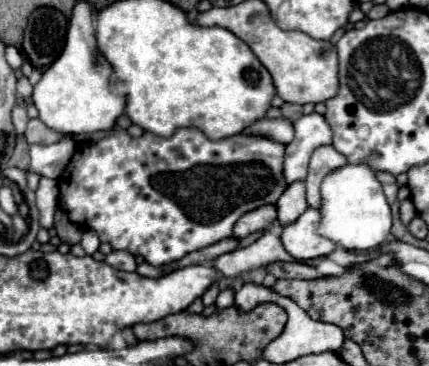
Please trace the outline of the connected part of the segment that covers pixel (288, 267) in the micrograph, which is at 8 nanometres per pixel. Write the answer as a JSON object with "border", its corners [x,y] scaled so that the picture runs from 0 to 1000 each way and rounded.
{"border":[[[634,719],[625,730],[625,740],[643,757],[643,762],[741,762],[755,757],[746,740],[737,740],[737,730],[713,724],[713,719]]]}

